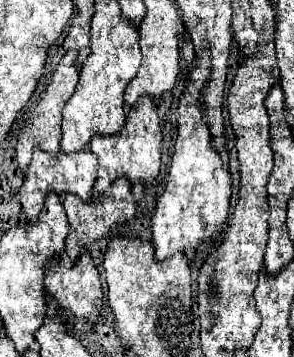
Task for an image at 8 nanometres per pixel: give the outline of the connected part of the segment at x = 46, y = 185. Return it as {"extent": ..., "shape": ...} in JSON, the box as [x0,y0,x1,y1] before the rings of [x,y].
{"extent":[20,149,98,223],"shape":[[[36,149],[32,163],[28,167],[28,173],[24,177],[24,185],[20,187],[20,201],[22,201],[22,211],[28,223],[34,223],[36,215],[40,215],[42,207],[44,207],[44,199],[48,195],[48,191],[56,193],[56,195],[78,195],[78,197],[92,197],[92,187],[94,187],[94,179],[96,179],[96,167],[98,161],[94,157],[92,151],[80,151],[74,155],[48,155],[40,149]]]}

